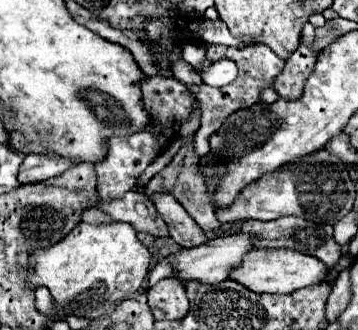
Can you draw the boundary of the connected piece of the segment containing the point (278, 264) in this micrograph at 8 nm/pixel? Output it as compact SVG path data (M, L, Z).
M254 249L254 251L248 251L248 255L244 257L244 263L240 263L240 267L236 267L236 271L232 271L228 279L238 281L240 285L252 289L254 293L284 295L284 293L292 293L302 287L318 285L324 279L326 271L328 269L324 267L320 259L312 255L304 255L294 249Z

